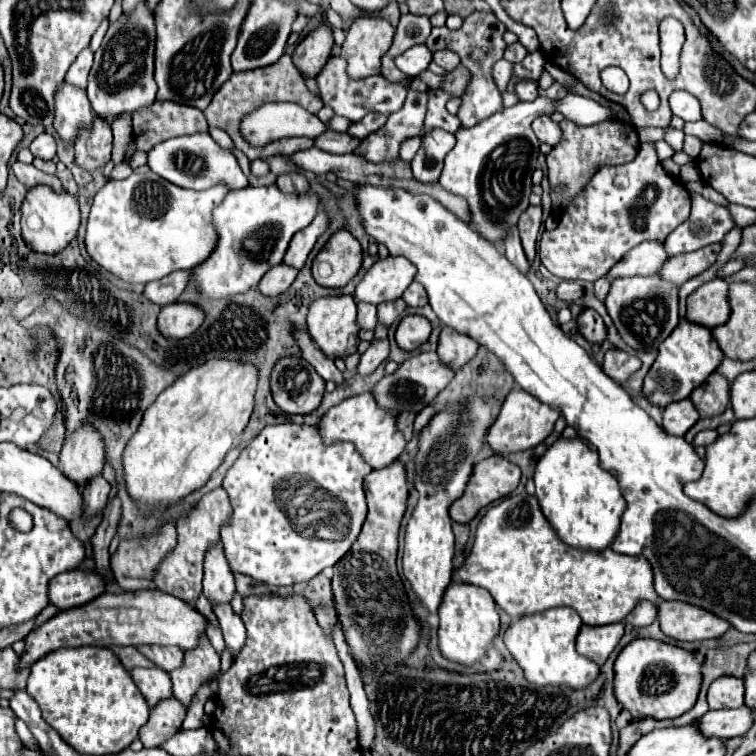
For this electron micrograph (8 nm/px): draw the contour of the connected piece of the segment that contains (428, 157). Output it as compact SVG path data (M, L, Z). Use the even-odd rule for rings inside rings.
M444 129L422 133L422 145L412 159L412 171L418 181L438 181L444 157L454 147L454 135Z

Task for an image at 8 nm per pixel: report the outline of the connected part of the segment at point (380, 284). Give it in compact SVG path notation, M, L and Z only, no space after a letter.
M404 257L378 259L358 283L354 299L372 301L374 305L398 299L414 281L414 275L416 267Z

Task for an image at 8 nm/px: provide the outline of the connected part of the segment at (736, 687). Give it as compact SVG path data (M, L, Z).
M718 677L708 689L710 709L734 709L744 705L744 683L738 677Z

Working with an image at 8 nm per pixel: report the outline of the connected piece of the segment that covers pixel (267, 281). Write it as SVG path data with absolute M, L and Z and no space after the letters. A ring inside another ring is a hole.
M286 263L274 265L274 267L264 275L264 279L258 283L258 289L260 289L264 295L284 293L284 289L288 289L288 287L292 285L292 281L296 279L296 275L298 275L298 269L292 269L292 267L286 265Z

